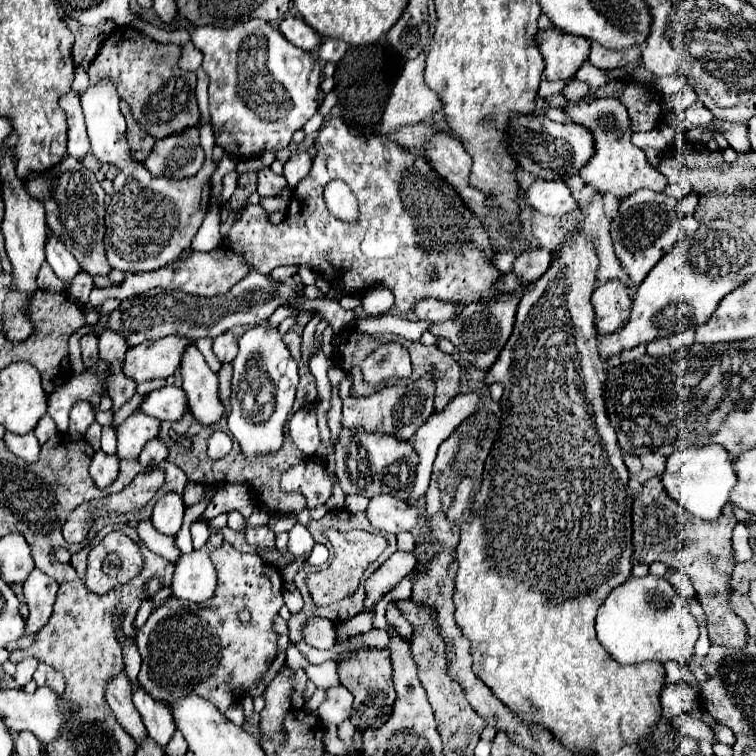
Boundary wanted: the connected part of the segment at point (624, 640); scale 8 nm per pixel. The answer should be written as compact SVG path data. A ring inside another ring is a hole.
M645 575L641 579L629 577L621 587L613 589L605 603L597 611L597 639L605 647L605 651L623 665L643 663L643 661L681 661L687 663L693 655L695 641L699 639L699 625L689 613L689 603L681 597L671 581L655 575Z

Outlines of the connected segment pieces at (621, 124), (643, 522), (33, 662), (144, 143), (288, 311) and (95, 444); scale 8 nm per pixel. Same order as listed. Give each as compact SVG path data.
M585 97L579 101L571 101L565 109L565 115L591 131L593 141L597 143L597 151L593 153L593 159L581 167L579 175L585 183L589 183L595 191L611 191L615 197L623 199L631 193L635 193L641 187L647 187L651 191L663 191L667 185L667 179L647 163L643 149L635 147L631 143L631 119L625 111L625 107L617 99L601 99L601 97Z
M655 475L643 483L641 493L633 501L633 561L653 563L663 561L677 571L685 571L697 591L697 597L707 615L707 631L711 643L741 649L747 643L747 627L729 607L729 575L733 571L733 549L731 533L739 523L735 519L733 507L723 509L721 517L713 521L703 521L693 517L685 507L681 507L671 495L667 495L661 477Z
M33 657L23 659L21 663L17 663L17 671L15 671L15 683L17 683L19 687L25 687L25 685L27 685L27 681L33 677L33 671L35 671L37 663L39 663L39 659L33 659Z
M121 101L121 113L123 113L123 117L127 119L127 143L129 143L129 147L131 147L131 157L135 159L135 161L145 161L147 159L147 155L151 153L151 149L153 149L153 145L155 145L155 139L151 137L151 135L147 135L139 125L137 125L137 121L133 119L133 115L131 115L131 107L125 103L125 101Z
M279 307L269 318L269 325L271 325L271 327L278 327L284 319L288 317L294 317L294 310L295 309L290 307Z
M94 421L85 433L86 441L92 446L94 451L99 451L100 448L100 440L101 440L101 432L102 426L99 425L96 421Z

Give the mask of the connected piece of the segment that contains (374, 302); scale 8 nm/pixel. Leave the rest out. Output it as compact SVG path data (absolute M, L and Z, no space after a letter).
M373 287L367 291L367 295L363 295L361 305L369 317L383 315L393 307L393 293L383 287Z

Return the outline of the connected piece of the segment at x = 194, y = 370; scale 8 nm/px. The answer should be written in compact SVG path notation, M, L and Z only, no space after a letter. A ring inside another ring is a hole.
M191 343L181 359L181 377L183 391L189 399L189 409L203 423L217 423L223 415L223 405L217 395L217 375L209 369L201 351Z

